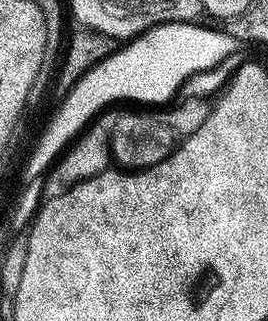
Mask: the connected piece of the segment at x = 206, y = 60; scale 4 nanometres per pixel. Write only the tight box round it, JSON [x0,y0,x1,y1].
[23,22,236,175]

